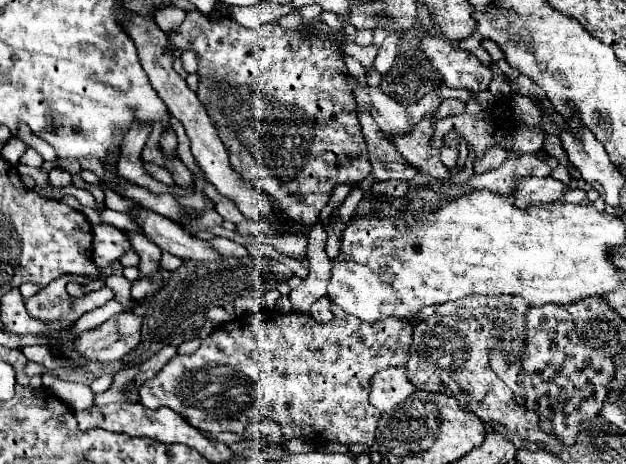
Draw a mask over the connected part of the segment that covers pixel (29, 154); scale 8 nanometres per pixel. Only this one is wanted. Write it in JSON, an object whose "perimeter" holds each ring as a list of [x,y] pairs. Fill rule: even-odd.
{"perimeter":[[[29,148],[23,154],[19,162],[31,167],[40,167],[44,160],[35,150]]]}

